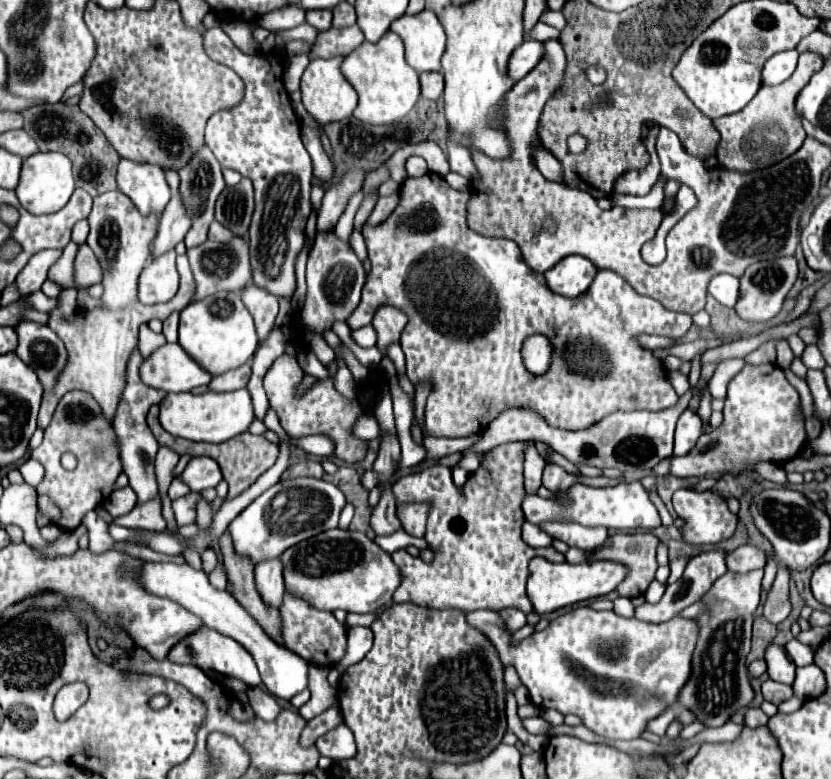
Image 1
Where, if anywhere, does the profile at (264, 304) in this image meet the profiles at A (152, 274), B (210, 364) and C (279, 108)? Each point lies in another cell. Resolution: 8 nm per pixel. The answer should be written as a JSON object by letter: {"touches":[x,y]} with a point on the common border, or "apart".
{"A":"apart","B":{"touches":[251,315]},"C":{"touches":[265,289]}}

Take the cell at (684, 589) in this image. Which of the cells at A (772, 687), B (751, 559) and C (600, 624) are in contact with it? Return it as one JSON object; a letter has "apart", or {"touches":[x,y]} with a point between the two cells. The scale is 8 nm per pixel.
{"A":"apart","B":{"touches":[726,561]},"C":{"touches":[654,622]}}

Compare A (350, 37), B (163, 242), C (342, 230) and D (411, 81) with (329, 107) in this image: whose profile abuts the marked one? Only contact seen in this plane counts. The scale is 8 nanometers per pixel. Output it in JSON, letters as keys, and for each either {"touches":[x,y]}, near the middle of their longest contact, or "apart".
{"A":{"touches":[327,58]},"B":"apart","C":"apart","D":{"touches":[350,84]}}

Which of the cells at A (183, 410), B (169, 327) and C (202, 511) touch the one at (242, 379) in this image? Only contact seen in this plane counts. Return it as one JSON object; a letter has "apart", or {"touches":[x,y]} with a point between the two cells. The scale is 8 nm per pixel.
{"A":{"touches":[227,391]},"B":"apart","C":"apart"}

